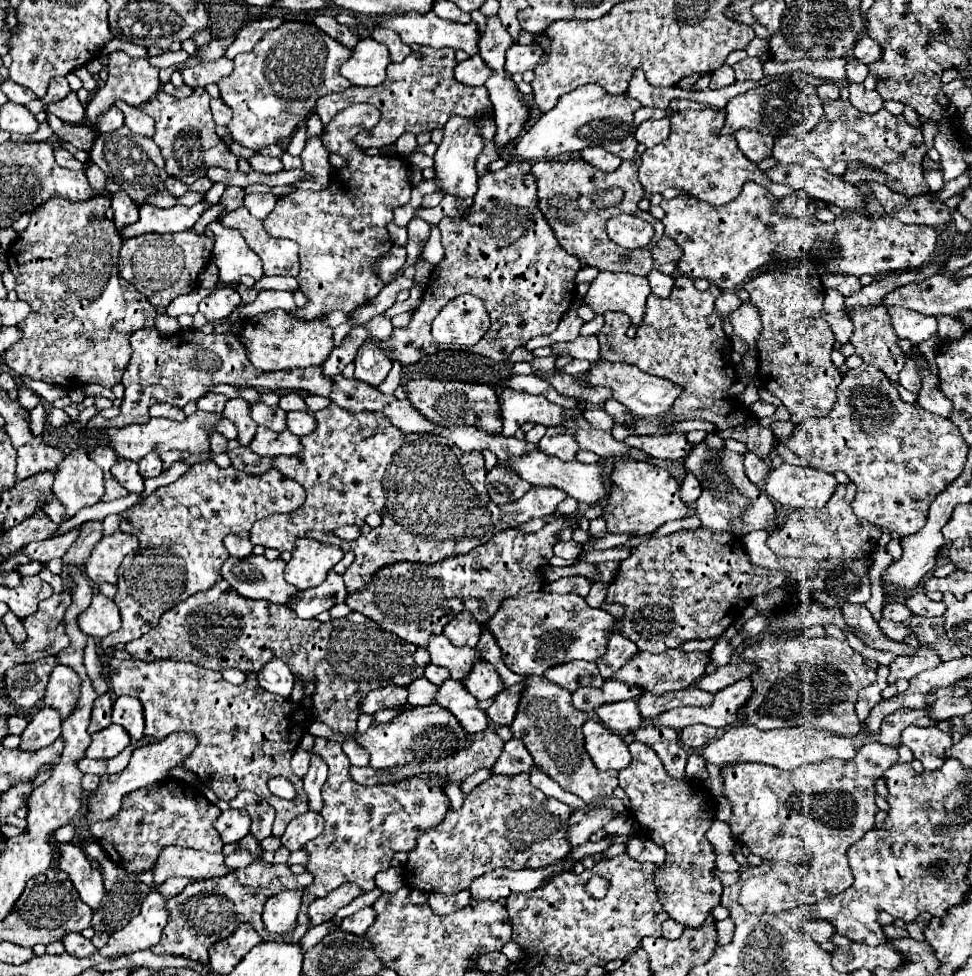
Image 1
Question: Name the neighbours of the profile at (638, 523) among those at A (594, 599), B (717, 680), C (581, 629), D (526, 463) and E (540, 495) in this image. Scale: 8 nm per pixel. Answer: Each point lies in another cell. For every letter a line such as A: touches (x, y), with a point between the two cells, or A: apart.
A: apart
B: apart
C: apart
D: touches (606, 495)
E: apart

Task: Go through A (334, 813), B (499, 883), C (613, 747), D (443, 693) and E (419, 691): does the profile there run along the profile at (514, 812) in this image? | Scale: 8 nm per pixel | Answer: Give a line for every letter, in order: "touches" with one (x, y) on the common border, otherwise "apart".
A: touches (427, 829)
B: touches (516, 869)
C: apart
D: apart
E: apart

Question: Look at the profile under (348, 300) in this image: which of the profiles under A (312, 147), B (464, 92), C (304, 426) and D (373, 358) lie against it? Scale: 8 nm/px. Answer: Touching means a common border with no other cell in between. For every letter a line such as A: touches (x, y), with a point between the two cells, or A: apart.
A: touches (315, 190)
B: touches (364, 129)
C: apart
D: apart

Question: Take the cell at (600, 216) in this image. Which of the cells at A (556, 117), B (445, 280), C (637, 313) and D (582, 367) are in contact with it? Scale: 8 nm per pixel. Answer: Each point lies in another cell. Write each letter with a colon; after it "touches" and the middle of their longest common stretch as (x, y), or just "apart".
A: touches (543, 159)
B: touches (547, 220)
C: touches (622, 272)
D: apart

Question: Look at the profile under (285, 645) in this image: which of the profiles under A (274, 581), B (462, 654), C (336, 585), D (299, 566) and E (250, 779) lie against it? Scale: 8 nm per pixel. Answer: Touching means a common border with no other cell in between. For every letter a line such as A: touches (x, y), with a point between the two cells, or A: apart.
A: touches (250, 598)
B: touches (429, 655)
C: touches (298, 615)
D: apart
E: touches (179, 661)

